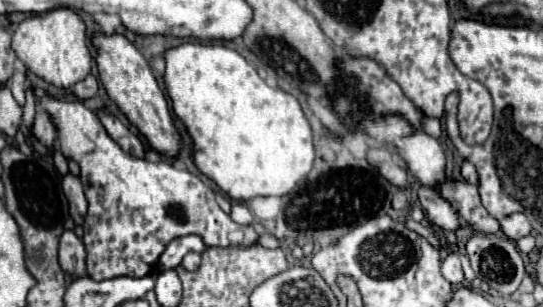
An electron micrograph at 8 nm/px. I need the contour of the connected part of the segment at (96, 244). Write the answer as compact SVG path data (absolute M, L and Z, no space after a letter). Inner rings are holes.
M35 89L39 97L39 107L51 113L57 129L59 129L59 147L67 159L73 159L81 167L81 183L85 187L85 195L89 201L89 211L83 223L83 245L87 251L87 275L95 281L105 281L121 275L129 277L145 277L157 267L157 257L165 251L165 245L183 235L199 235L209 247L251 247L257 243L259 233L255 223L239 225L235 223L215 201L215 193L195 175L191 175L183 167L175 167L169 163L149 163L145 159L131 157L125 153L105 131L105 127L97 121L97 115L87 109L81 101L59 101L47 97L45 91Z

